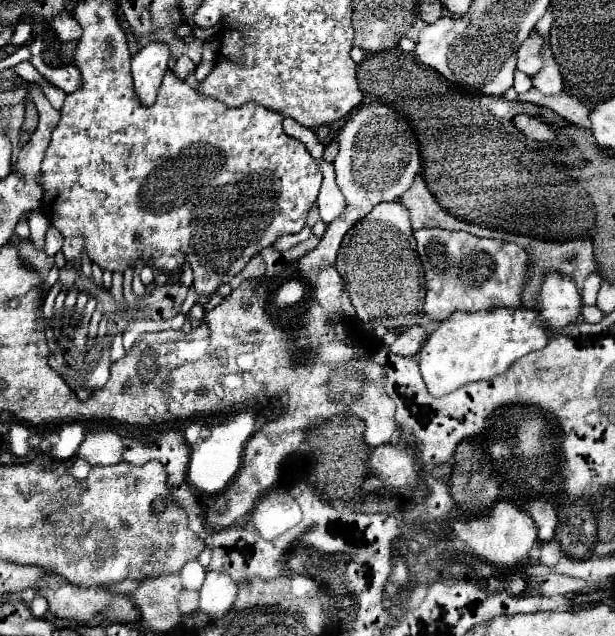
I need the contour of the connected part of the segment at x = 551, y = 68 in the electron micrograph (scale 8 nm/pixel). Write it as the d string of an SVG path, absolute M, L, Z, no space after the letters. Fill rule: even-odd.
M551 46L543 48L543 60L545 66L543 70L533 78L533 86L543 92L543 94L565 94L565 86L563 86L563 78L559 72L559 66L555 62L555 54L551 52Z

